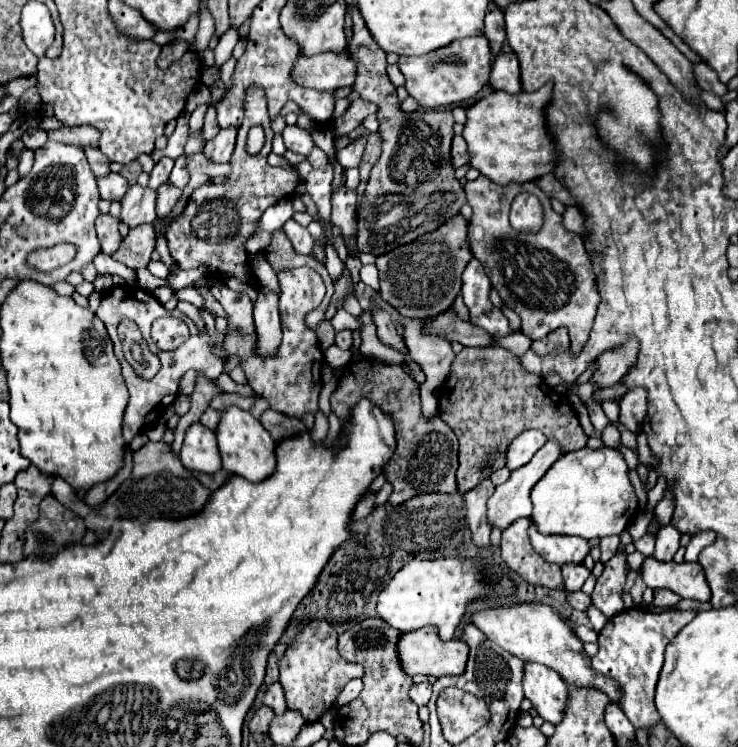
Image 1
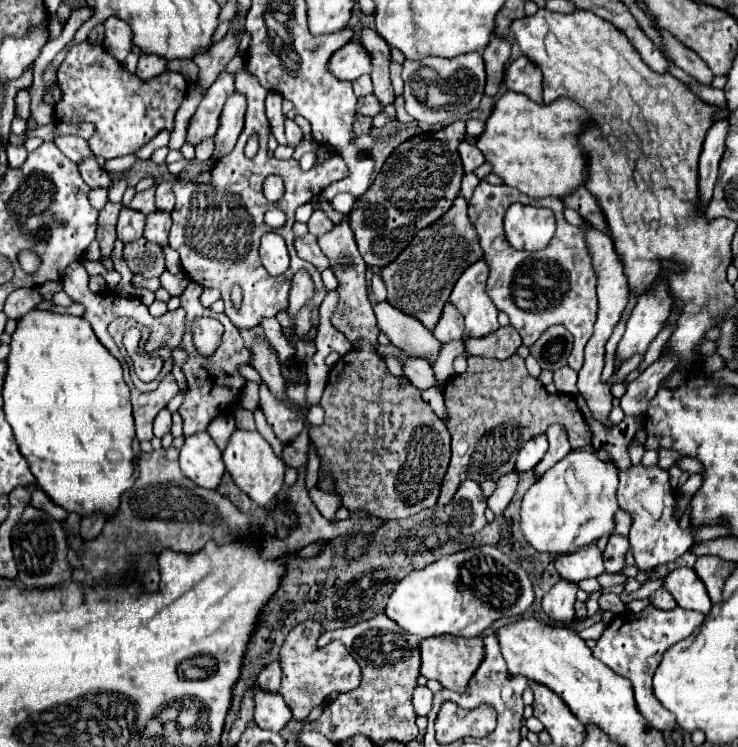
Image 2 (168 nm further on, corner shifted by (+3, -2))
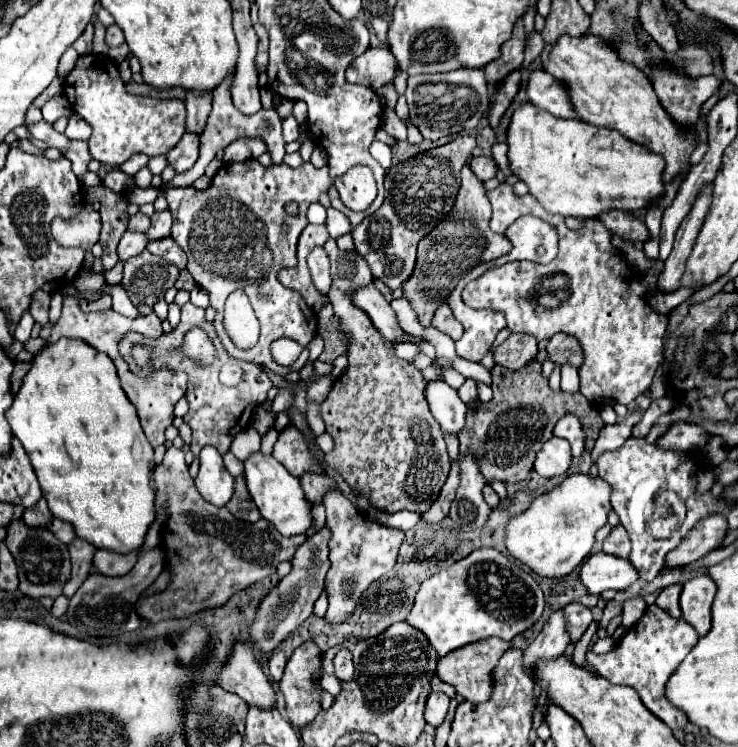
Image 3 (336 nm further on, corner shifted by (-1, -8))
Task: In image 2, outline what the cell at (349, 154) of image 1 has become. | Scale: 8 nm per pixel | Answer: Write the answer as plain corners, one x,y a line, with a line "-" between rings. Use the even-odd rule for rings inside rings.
246,70
236,72
236,92
244,94
246,102
248,102
244,130
242,130
234,150
214,164
210,184
196,184
196,182
182,182
182,180
176,182
176,186
174,186
176,206
172,210
174,224
170,228
168,244
180,254
180,264
182,264
182,270
186,272
186,276
204,288
220,290
222,300
226,300
226,296
230,296
234,286
242,288
242,294
244,294
242,306
234,308
232,300
228,300
226,310
224,310
236,328
252,328
252,326
260,324
260,318
276,316
280,310
286,310
290,280
300,268
306,268
312,274
312,280
316,284
316,298
310,302
308,308
304,308
304,310
300,310
300,314
296,314
296,334
304,342
314,342
310,316
312,316
312,310
322,304
322,300
326,296
326,288
322,284
321,273
312,264
298,258
298,254
292,246
292,242
294,242
294,232
292,232
294,210
298,206
318,198
318,194
330,182
344,178
348,168
338,154
334,154
328,162
324,162
324,166
310,168
308,172
300,170
296,160
280,162
280,160
268,158
266,154
268,154
270,126
268,126
268,118
264,112
264,100
266,100
268,92
260,86
256,76
248,74
-
254,132
260,138
260,150
252,160
248,160
244,156
244,146
246,146
248,136
-
270,174
278,174
286,182
286,192
278,202
268,202
262,194
262,182
-
272,208
278,208
286,214
286,224
282,228
274,230
274,228
266,226
264,214
-
268,230
274,230
276,234
280,234
286,240
286,246
288,246
288,252
292,258
288,272
284,272
280,276
270,276
266,272
266,268
262,266
260,256
258,256
260,236

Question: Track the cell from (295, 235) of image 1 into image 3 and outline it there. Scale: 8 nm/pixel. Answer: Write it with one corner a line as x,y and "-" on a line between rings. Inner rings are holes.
314,248
308,254
308,270
312,274
312,282
320,294
328,294
332,286
332,276
330,276
330,260
324,248

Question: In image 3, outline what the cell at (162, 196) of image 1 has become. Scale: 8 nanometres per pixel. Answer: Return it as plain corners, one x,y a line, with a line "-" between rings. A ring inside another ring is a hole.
164,238
164,240
154,240
154,242
148,242
146,246
148,252
160,256
162,260
166,260
168,264
174,264
178,270
184,270
186,268
186,254
184,250
172,240
172,238

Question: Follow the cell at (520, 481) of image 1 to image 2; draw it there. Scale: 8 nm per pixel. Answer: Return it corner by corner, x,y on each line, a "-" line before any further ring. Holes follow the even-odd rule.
554,424
546,430
546,438
548,438
548,452
544,454
544,458
534,466
534,478
540,478
550,466
554,466
558,460
562,460
568,452
570,452
570,444
566,438
566,430
560,424

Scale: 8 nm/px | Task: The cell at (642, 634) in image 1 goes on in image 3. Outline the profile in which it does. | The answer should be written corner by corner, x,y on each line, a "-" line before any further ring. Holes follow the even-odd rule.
652,604
648,606
642,620
638,620
636,626
630,628
626,636
616,642
608,654
598,656
588,650
586,658
608,682
634,688
640,694
644,706
674,730
684,728
688,724
688,718
678,706
670,704
670,700
666,698
666,682
670,680
672,672
676,672
680,662
688,656
688,652
696,646
698,638
698,632
688,622
684,622
682,618
672,618
668,612

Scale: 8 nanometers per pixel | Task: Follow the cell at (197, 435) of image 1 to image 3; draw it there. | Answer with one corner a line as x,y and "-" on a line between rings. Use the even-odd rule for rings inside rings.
204,448
200,452
200,472
196,476
196,488
202,498
214,506
226,506
234,494
234,478
224,468
220,452
216,448

